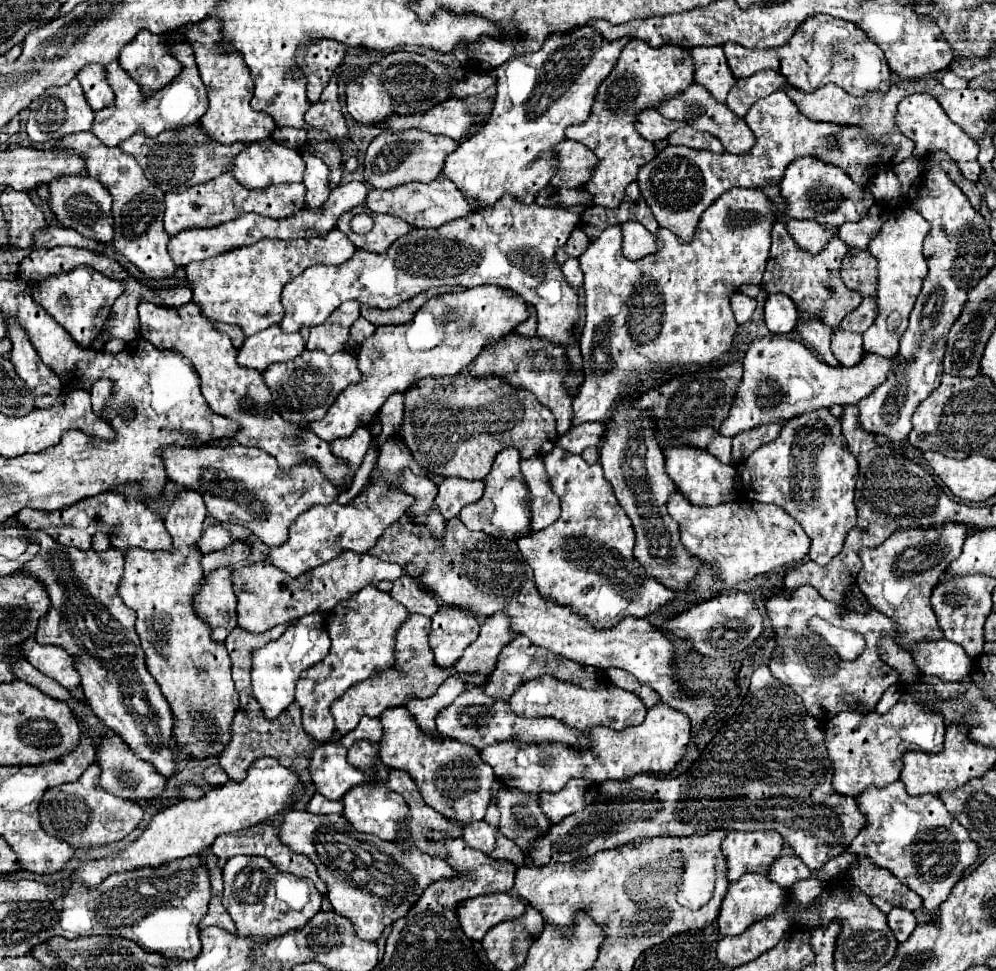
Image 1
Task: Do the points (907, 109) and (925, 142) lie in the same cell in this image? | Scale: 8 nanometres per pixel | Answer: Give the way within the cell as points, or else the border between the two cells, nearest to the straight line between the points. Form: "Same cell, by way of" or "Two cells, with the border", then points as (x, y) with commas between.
Same cell, by way of (925, 121)

